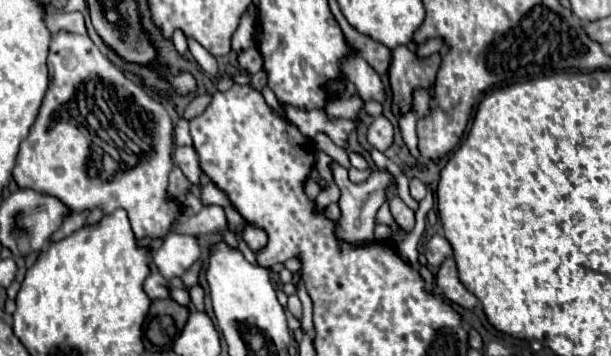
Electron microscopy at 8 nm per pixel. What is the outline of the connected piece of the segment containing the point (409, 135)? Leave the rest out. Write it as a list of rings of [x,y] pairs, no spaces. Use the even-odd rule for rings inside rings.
[[[407,110],[405,114],[399,116],[399,130],[401,130],[401,136],[405,140],[405,144],[409,146],[411,154],[421,160],[421,154],[417,150],[417,132],[415,132],[415,124],[417,124],[417,116],[413,110]]]

